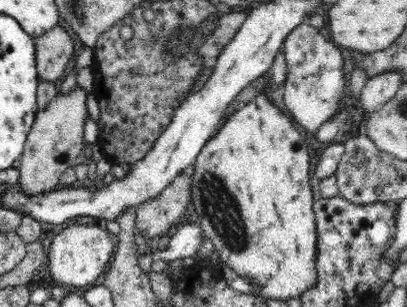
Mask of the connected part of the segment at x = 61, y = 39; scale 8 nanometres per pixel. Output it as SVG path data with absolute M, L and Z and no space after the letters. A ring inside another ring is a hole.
M60 26L34 38L34 61L39 81L54 82L65 76L66 64L72 60L72 54L74 42Z

